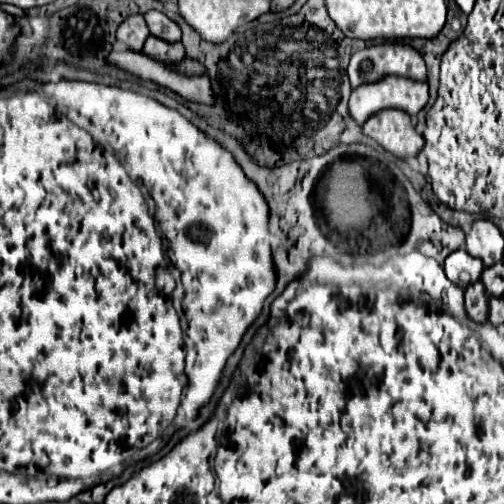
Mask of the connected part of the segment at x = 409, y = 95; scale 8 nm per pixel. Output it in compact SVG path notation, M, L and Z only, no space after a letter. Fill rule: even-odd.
M384 77L384 81L376 81L376 85L360 85L360 89L352 89L350 97L350 115L362 125L372 113L380 109L402 109L412 117L426 105L428 101L428 83L424 81L408 81L408 77Z

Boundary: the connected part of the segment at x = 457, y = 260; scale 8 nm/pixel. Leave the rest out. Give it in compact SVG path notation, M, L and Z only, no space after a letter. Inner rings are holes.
M458 249L458 251L450 253L444 261L446 277L454 285L458 285L460 289L466 289L468 285L476 283L480 279L478 275L482 273L482 269L484 269L484 265L474 257L468 257L468 253L464 249Z

